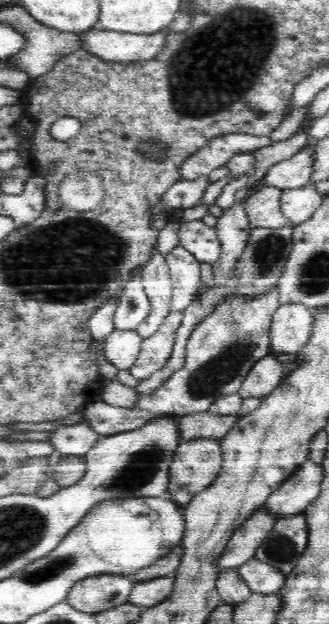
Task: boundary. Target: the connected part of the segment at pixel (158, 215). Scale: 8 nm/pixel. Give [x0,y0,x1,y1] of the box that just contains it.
[152,176,210,232]

